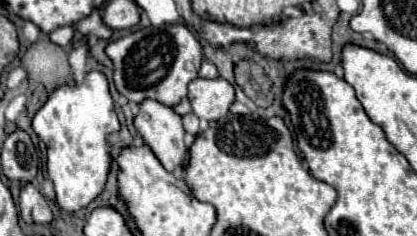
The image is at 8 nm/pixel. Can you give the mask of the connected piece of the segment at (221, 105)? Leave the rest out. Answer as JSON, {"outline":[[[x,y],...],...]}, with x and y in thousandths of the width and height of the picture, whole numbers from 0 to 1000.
{"outline":[[[468,331],[453,356],[453,432],[463,475],[496,517],[516,517],[530,492],[549,475],[549,449],[559,441],[564,390],[559,364],[535,331]]]}

